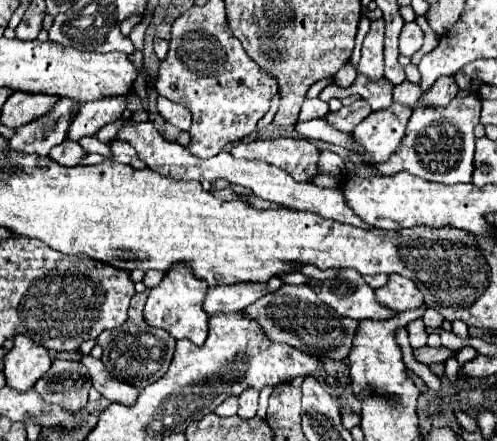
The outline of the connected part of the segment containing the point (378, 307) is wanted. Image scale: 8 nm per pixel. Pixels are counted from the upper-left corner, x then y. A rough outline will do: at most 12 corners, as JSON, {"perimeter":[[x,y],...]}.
{"perimeter":[[354,268],[338,272],[338,288],[316,294],[340,316],[390,320],[374,288]]}

